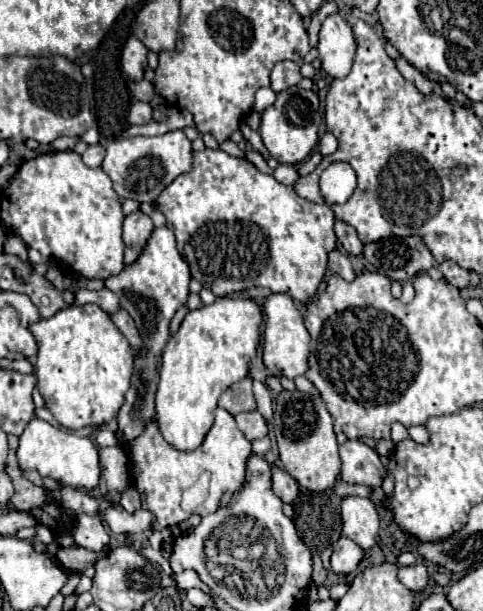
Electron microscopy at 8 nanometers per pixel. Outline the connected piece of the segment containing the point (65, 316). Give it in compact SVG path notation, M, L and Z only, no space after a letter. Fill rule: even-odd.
M68 305L50 319L40 319L38 323L32 323L30 331L40 345L34 361L38 389L56 421L68 429L80 429L84 425L104 425L112 421L122 407L124 395L130 387L134 355L126 337L120 333L120 329L116 329L110 315L100 309L100 305Z

